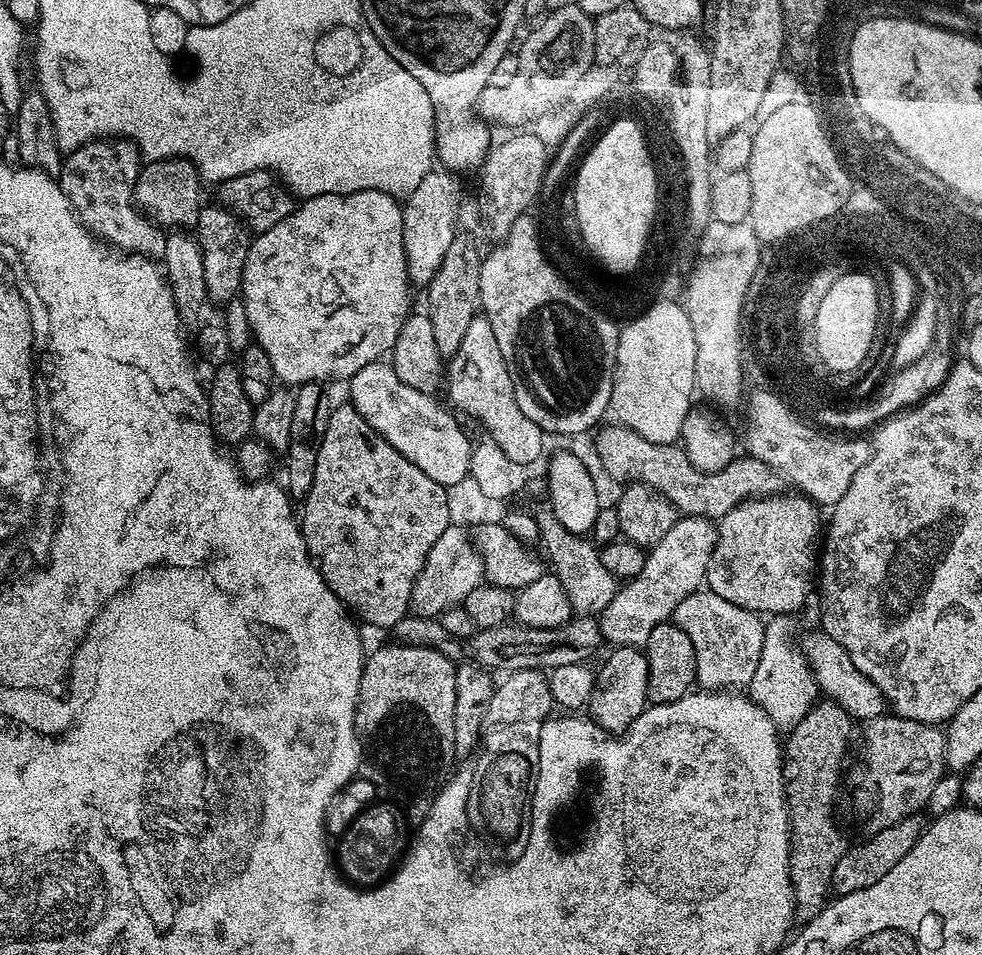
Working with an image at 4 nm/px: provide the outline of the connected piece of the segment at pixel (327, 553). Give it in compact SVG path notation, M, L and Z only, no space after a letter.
M343 402L328 413L326 430L318 437L318 458L314 462L314 482L303 497L304 517L299 517L308 557L316 563L326 586L361 621L376 628L391 630L404 616L409 615L411 588L430 546L434 546L442 530L450 523L448 491L445 485L434 482L430 474L422 474L414 462L386 442L358 414L350 402Z

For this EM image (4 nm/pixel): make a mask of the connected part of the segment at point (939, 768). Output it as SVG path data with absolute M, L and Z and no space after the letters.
M885 714L863 723L860 748L872 772L878 797L878 812L887 823L897 824L903 816L920 814L927 809L934 786L946 773L945 733L937 726Z

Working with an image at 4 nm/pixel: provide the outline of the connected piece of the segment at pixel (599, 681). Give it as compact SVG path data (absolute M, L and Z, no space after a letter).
M617 645L606 658L606 662L595 673L595 686L586 705L589 717L609 733L619 734L628 724L639 717L648 704L648 659L640 648Z

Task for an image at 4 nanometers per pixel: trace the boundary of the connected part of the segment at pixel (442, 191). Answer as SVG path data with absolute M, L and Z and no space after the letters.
M434 170L422 178L421 184L402 200L402 242L406 254L408 279L413 285L427 286L438 274L450 242L458 234L456 228L456 180L451 171Z

